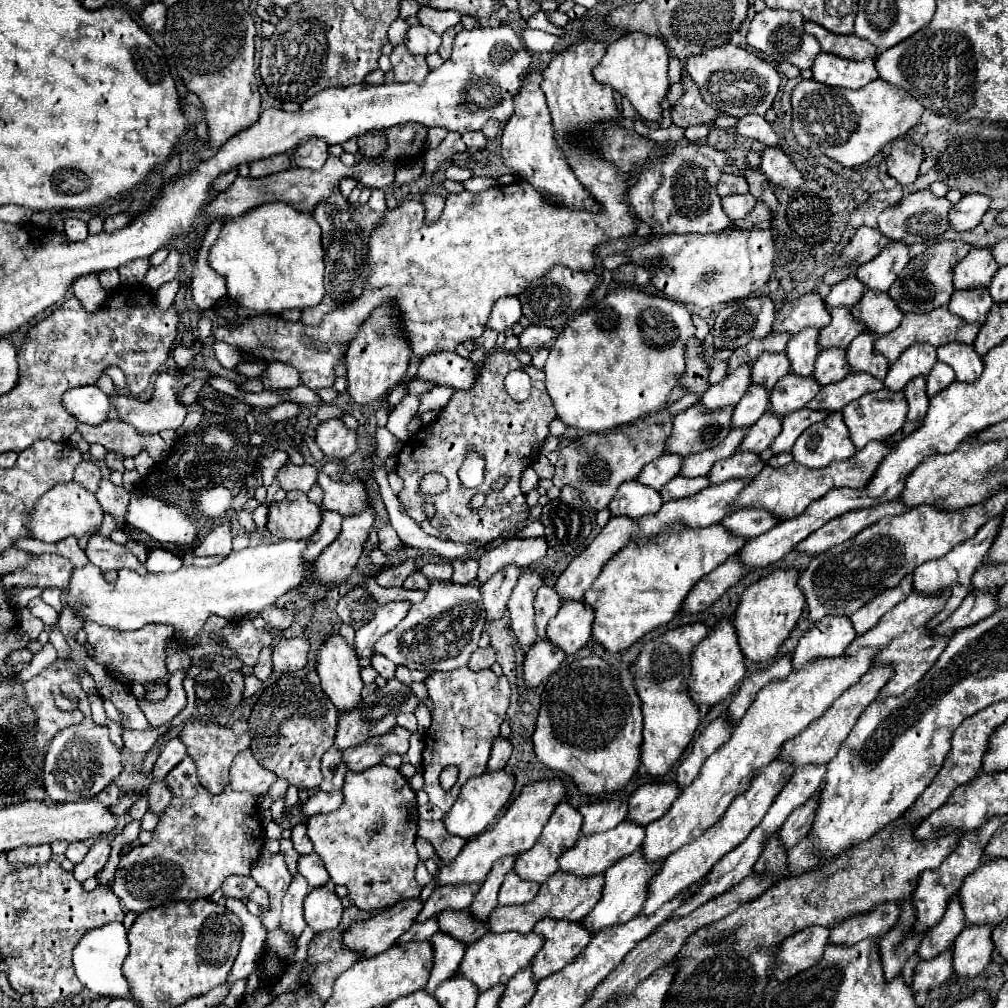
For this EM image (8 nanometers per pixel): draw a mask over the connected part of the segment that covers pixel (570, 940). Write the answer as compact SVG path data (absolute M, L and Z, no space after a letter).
M541 919L533 927L533 933L545 937L543 947L533 957L533 963L531 963L535 981L563 969L591 941L591 935L587 935L587 931L579 927L579 921L571 923L563 919L561 921Z

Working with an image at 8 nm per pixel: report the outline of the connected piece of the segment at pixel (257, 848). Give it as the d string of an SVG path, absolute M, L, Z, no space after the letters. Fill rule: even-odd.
M251 749L233 759L231 783L219 795L209 793L197 781L197 767L191 757L175 765L165 777L173 791L173 801L161 815L151 843L125 851L111 883L125 909L139 915L169 901L203 899L213 895L227 875L249 875L263 847L263 827L257 821L255 797L265 793L276 779L275 773L253 757Z

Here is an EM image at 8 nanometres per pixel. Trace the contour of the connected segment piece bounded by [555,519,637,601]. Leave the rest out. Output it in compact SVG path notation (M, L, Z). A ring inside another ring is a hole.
M609 519L593 543L557 577L555 591L561 601L581 601L587 587L595 581L595 575L599 575L603 561L611 559L611 555L627 543L627 535L631 535L635 527L637 523L627 523L627 519Z

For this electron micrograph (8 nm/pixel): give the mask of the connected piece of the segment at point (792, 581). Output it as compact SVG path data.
M793 569L773 571L771 575L753 583L741 595L741 601L733 619L733 625L739 637L739 647L745 659L753 663L771 661L777 655L781 643L793 631L799 615L803 613L803 607L805 607L805 597L797 587L797 571Z

